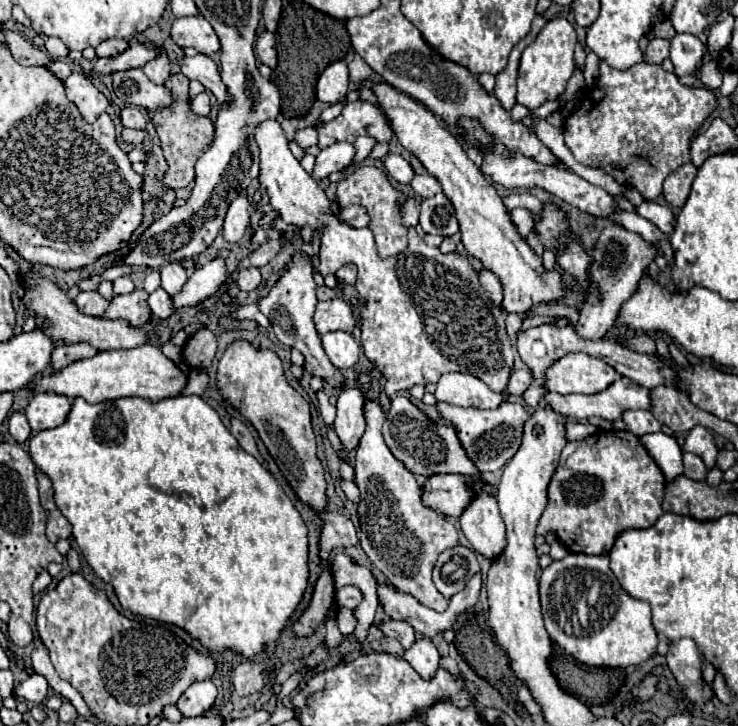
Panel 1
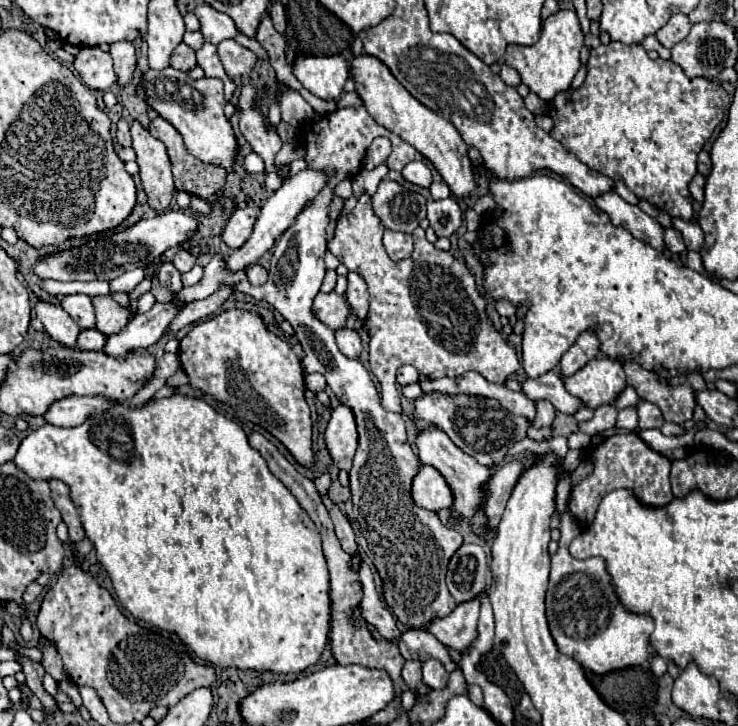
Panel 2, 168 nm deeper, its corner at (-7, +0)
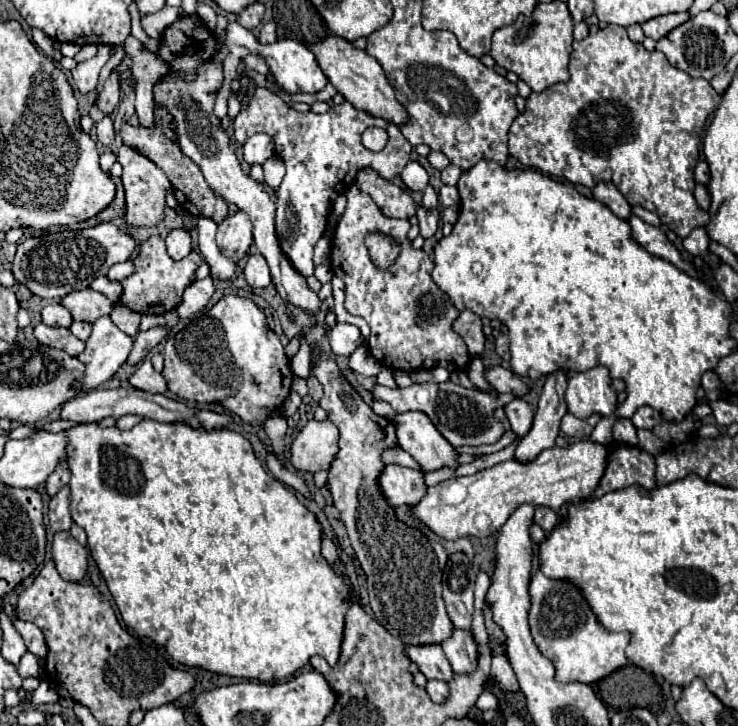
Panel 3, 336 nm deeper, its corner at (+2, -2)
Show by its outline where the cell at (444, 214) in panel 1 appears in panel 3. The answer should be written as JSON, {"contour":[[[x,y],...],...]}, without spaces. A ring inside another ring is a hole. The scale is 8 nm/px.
{"contour":[[[418,206],[416,218],[418,218],[418,224],[420,224],[420,236],[422,238],[432,238],[438,230],[438,220],[440,220],[438,210],[426,210],[426,208]]]}

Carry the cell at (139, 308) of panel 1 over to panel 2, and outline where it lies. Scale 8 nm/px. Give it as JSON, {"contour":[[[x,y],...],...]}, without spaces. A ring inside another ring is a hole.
{"contour":[[[143,280],[129,294],[129,304],[127,306],[117,304],[111,296],[95,296],[93,304],[95,304],[95,316],[97,316],[97,330],[101,330],[107,336],[119,334],[133,320],[131,312],[137,314],[137,300],[141,298],[141,294],[149,292],[149,288],[151,288],[151,282]]]}

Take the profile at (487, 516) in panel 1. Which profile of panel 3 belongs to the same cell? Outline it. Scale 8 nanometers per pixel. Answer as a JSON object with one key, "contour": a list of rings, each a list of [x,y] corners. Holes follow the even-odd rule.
{"contour":[[[412,410],[394,416],[396,438],[400,448],[404,448],[424,472],[436,470],[442,466],[458,466],[456,450],[450,442],[436,430],[430,418],[424,412]]]}

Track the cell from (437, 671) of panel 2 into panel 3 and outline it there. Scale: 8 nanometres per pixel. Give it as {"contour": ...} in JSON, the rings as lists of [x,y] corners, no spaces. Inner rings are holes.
{"contour":[[[430,680],[428,686],[426,686],[426,692],[432,698],[432,702],[436,702],[436,704],[444,704],[448,694],[450,694],[448,684],[446,682],[438,682],[438,680]]]}

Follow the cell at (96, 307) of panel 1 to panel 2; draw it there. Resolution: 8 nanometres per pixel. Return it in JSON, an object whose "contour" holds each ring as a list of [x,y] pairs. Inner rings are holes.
{"contour":[[[73,294],[67,296],[61,306],[69,312],[69,316],[77,322],[79,328],[95,328],[95,308],[91,296],[87,294]]]}

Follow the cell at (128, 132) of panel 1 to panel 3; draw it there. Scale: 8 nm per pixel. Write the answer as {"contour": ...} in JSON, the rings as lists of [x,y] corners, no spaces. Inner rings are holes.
{"contour":[[[104,116],[98,124],[96,124],[96,134],[98,134],[98,140],[102,144],[112,144],[114,142],[114,126],[112,126],[112,120],[108,116]]]}

